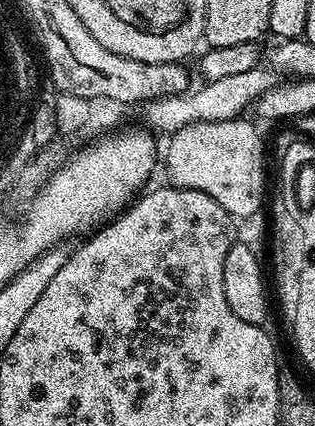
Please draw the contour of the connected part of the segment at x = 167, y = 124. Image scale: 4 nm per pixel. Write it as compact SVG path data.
M259 66L255 70L234 74L233 77L219 78L216 82L207 82L200 86L197 90L193 88L186 93L150 100L142 105L144 125L158 133L161 131L165 132L164 134L172 134L188 124L238 119L246 113L246 109L249 110L254 105L260 95L275 86L275 76L267 68Z

